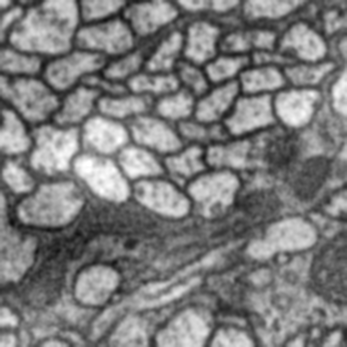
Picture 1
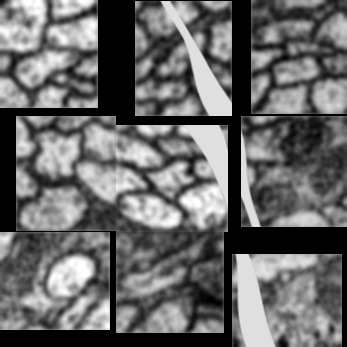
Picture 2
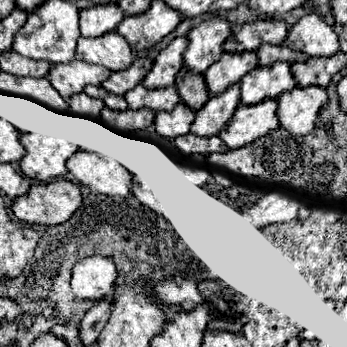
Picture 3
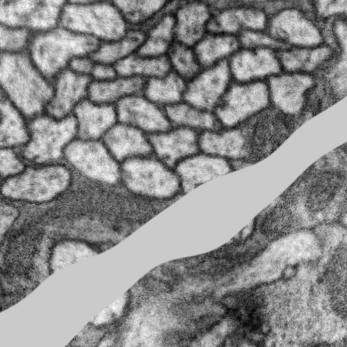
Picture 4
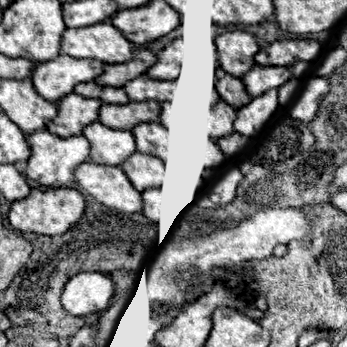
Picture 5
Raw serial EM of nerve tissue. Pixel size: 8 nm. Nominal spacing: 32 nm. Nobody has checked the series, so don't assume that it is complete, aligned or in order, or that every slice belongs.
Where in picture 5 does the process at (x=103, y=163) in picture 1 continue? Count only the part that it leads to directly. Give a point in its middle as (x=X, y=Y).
(x=109, y=184)

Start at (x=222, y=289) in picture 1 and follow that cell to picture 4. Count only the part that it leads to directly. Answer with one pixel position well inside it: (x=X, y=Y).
(x=323, y=303)

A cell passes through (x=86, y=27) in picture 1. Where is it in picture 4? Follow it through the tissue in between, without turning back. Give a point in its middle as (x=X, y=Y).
(x=106, y=23)

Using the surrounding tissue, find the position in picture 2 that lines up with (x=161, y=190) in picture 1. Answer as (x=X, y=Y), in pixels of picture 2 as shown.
(x=148, y=203)

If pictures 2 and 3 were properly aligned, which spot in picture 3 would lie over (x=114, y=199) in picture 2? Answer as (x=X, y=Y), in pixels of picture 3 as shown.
(x=108, y=189)

